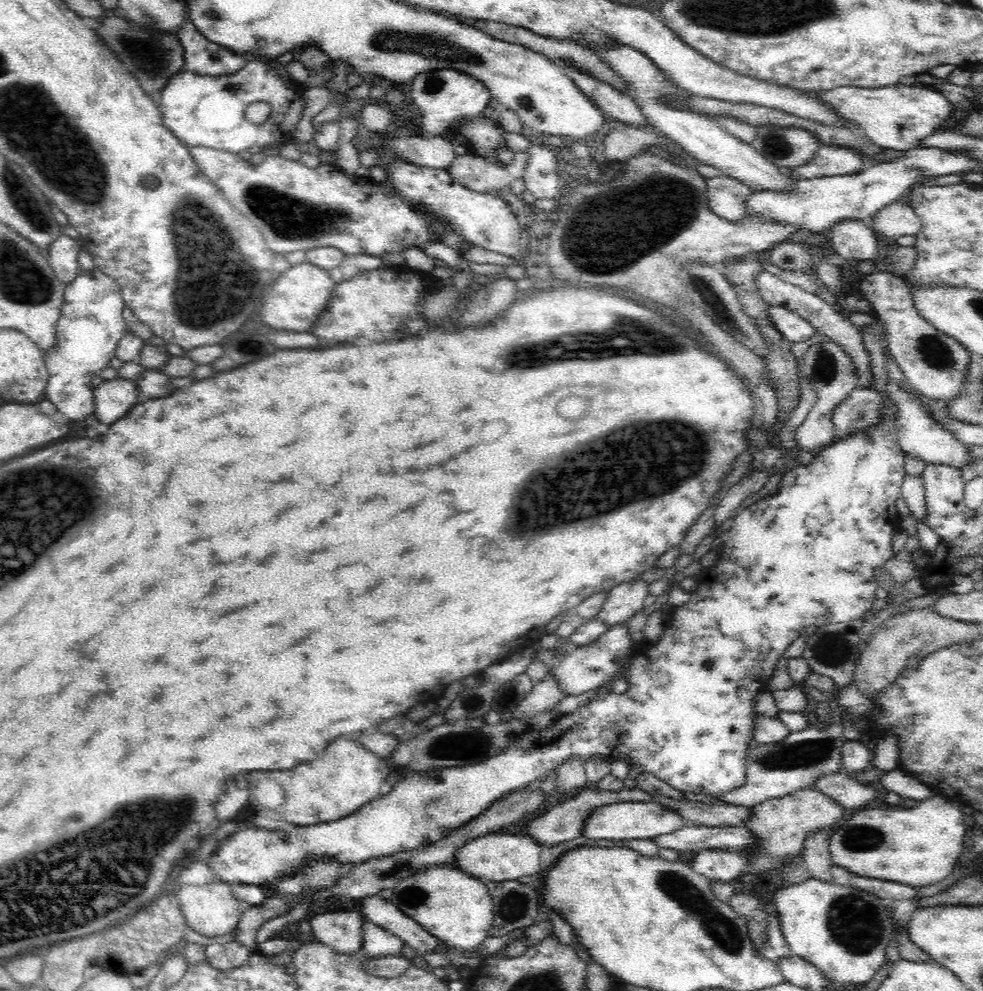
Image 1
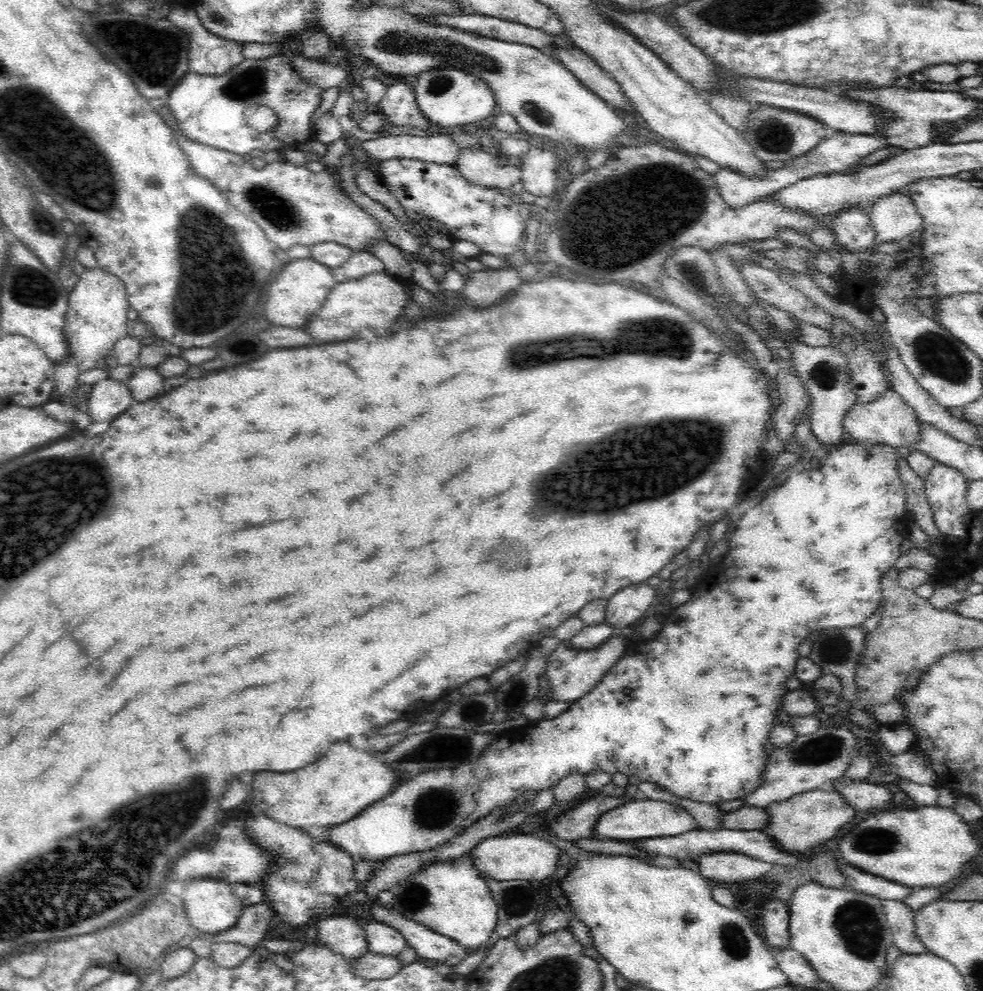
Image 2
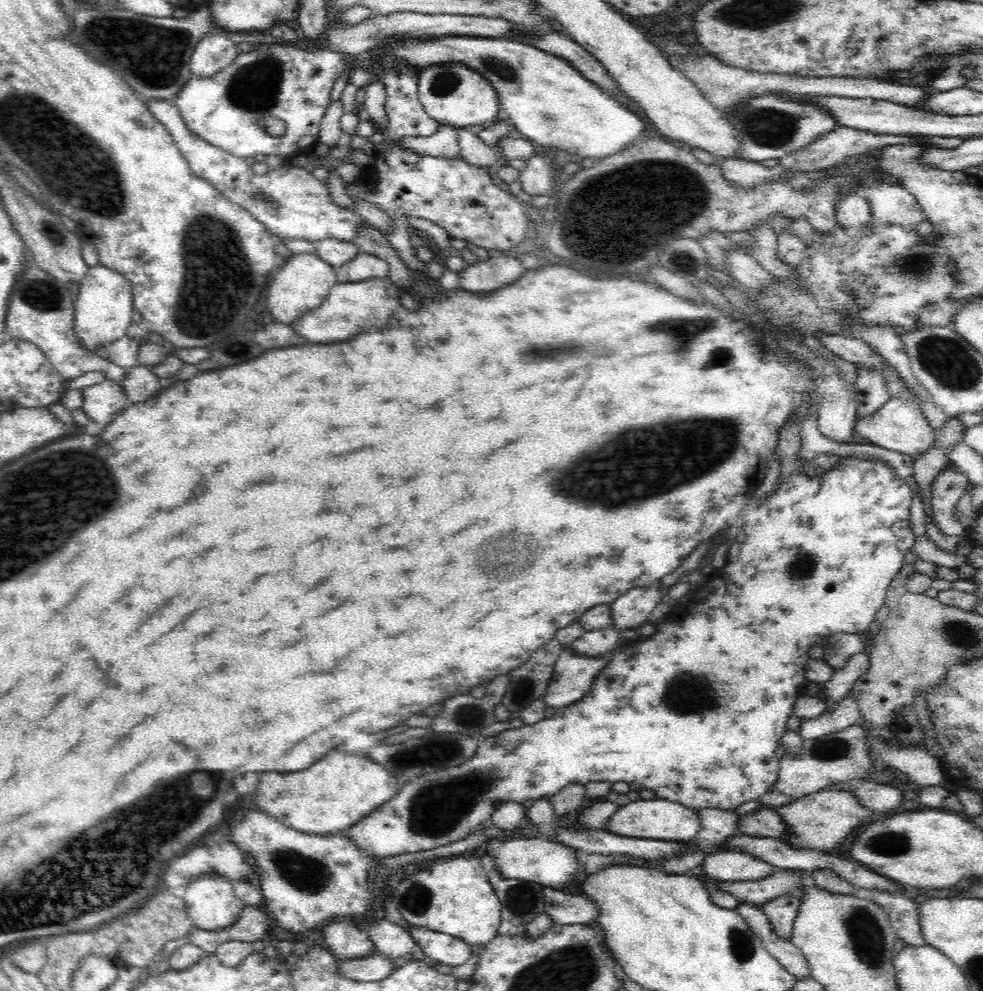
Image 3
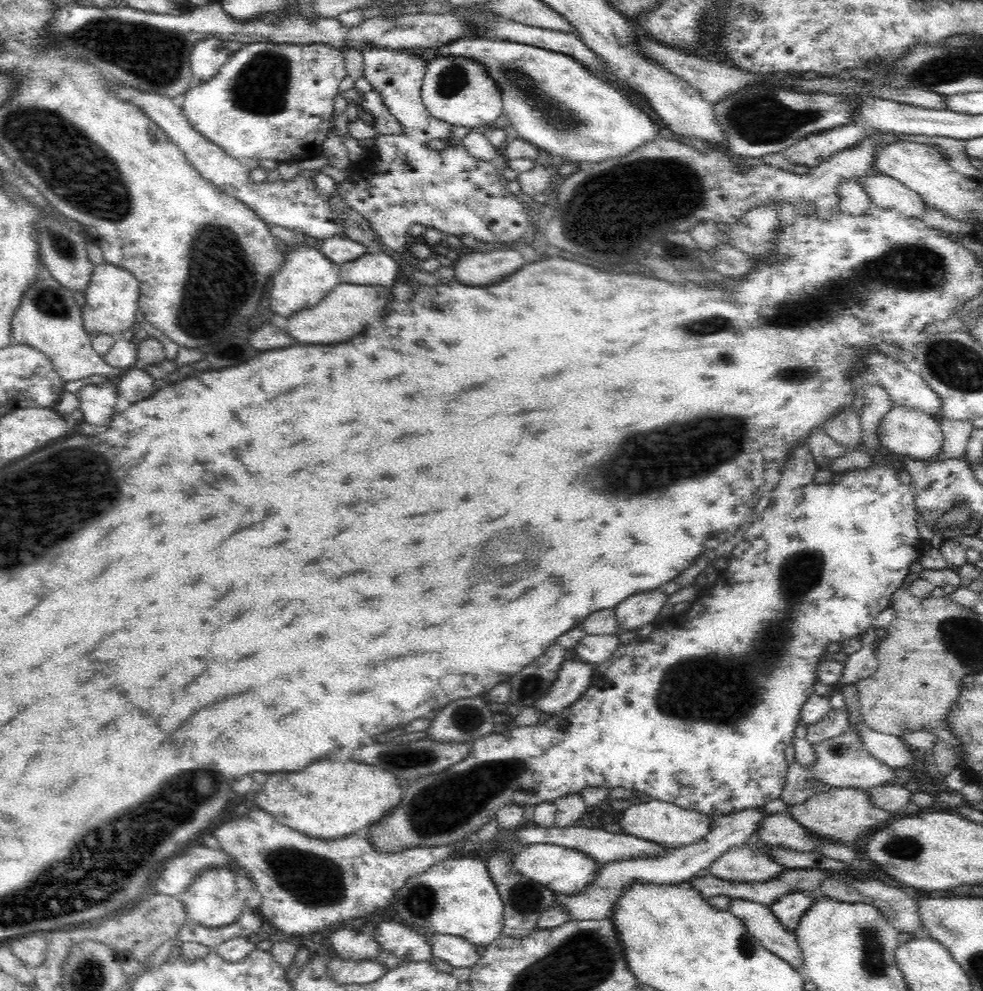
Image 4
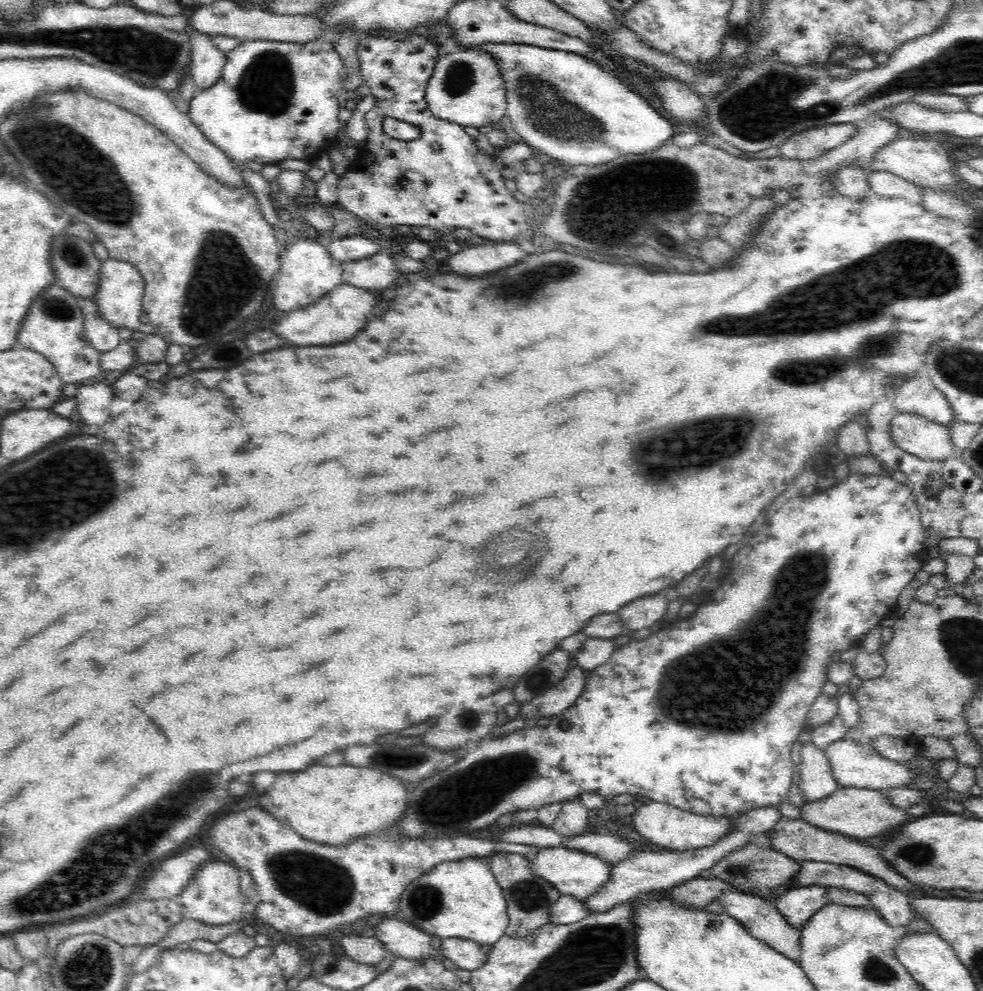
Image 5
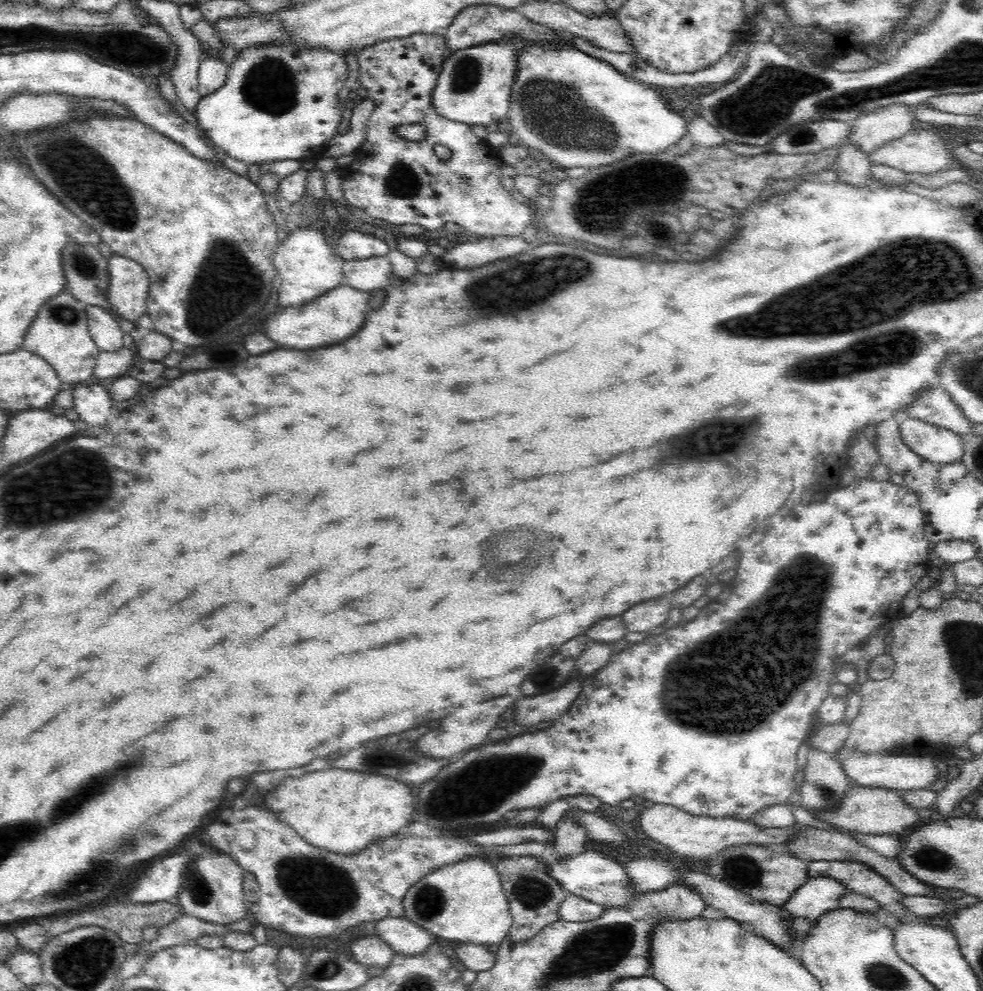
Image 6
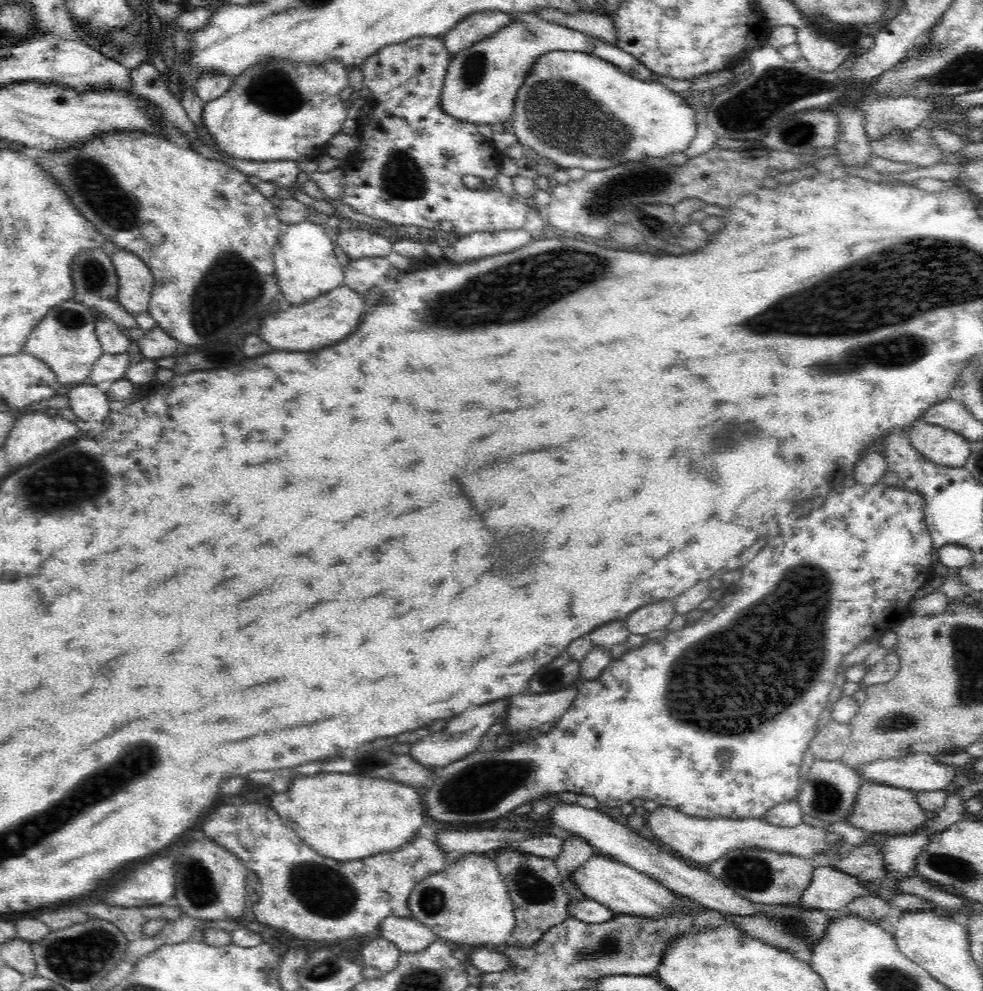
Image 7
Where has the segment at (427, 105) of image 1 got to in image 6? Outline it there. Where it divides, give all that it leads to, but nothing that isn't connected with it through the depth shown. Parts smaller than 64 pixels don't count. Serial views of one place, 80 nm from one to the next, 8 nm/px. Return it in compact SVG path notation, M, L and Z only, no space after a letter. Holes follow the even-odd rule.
M514 35L452 52L444 60L440 76L436 80L436 88L432 92L432 105L438 115L455 123L471 126L488 126L500 120L506 122L512 84L518 72L518 54L528 46L542 47L542 43Z

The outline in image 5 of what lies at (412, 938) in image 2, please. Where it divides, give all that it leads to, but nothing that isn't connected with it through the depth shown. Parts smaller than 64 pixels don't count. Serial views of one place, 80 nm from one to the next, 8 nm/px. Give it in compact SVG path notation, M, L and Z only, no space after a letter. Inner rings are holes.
M444 938L441 944L442 958L452 960L460 969L476 971L482 968L488 954L482 951L482 945L463 938Z

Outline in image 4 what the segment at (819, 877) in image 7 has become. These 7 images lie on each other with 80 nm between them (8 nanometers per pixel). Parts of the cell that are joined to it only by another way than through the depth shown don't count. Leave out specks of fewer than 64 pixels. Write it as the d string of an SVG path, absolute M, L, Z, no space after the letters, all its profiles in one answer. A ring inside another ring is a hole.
M796 891L777 898L769 907L786 929L794 931L800 918L816 902L813 892Z

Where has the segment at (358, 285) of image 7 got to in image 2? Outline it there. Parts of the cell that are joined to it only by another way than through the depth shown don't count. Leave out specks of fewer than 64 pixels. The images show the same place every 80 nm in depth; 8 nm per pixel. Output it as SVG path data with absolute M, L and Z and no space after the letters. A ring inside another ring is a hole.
M366 250L353 252L339 268L331 270L336 282L362 279L364 276L385 272L385 264L375 254Z

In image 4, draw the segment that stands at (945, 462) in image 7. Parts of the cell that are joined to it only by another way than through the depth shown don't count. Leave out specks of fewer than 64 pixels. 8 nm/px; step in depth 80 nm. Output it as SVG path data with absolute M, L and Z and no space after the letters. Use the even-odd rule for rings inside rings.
M892 406L890 412L884 416L884 420L878 426L878 437L882 445L899 455L914 457L918 460L936 458L942 452L944 446L944 433L940 423L930 415L907 406Z

